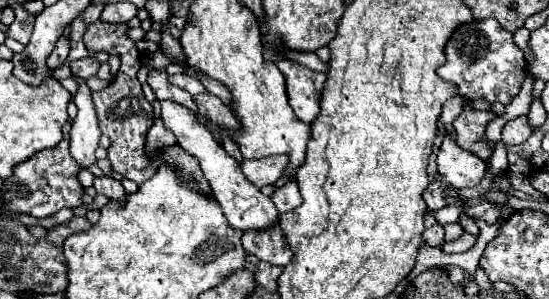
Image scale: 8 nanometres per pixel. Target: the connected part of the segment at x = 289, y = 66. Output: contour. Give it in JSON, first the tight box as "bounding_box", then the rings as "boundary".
{"bounding_box":[278,60,324,124],"boundary":[[[280,60],[278,62],[280,72],[286,78],[286,92],[288,92],[288,102],[294,110],[294,114],[306,122],[312,124],[320,112],[318,102],[320,102],[320,88],[318,86],[320,78],[324,76],[322,72],[312,72],[310,68],[294,62],[294,60]]]}

